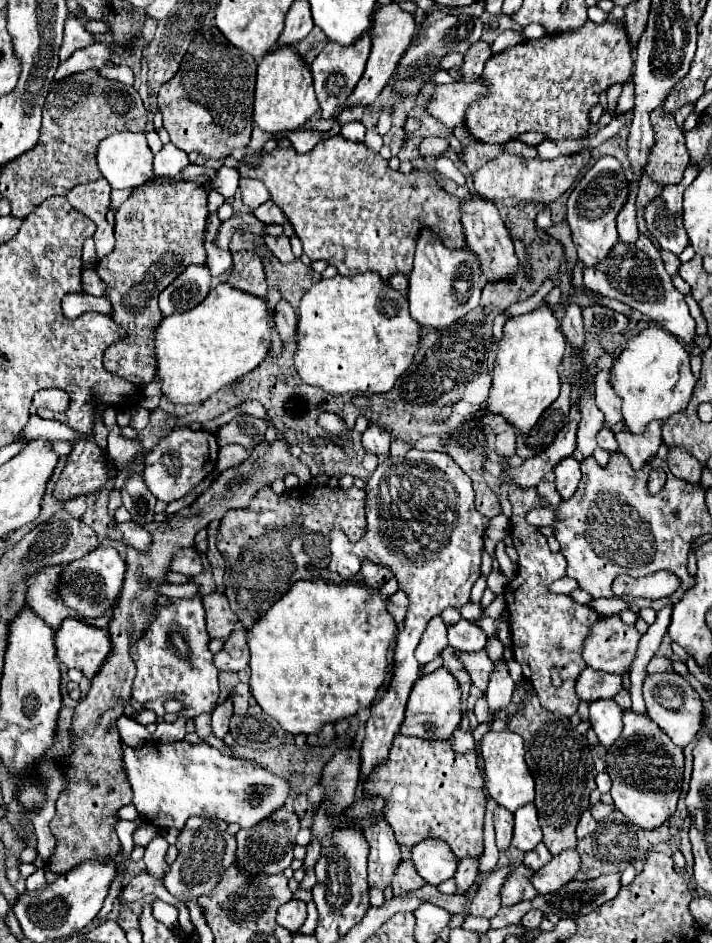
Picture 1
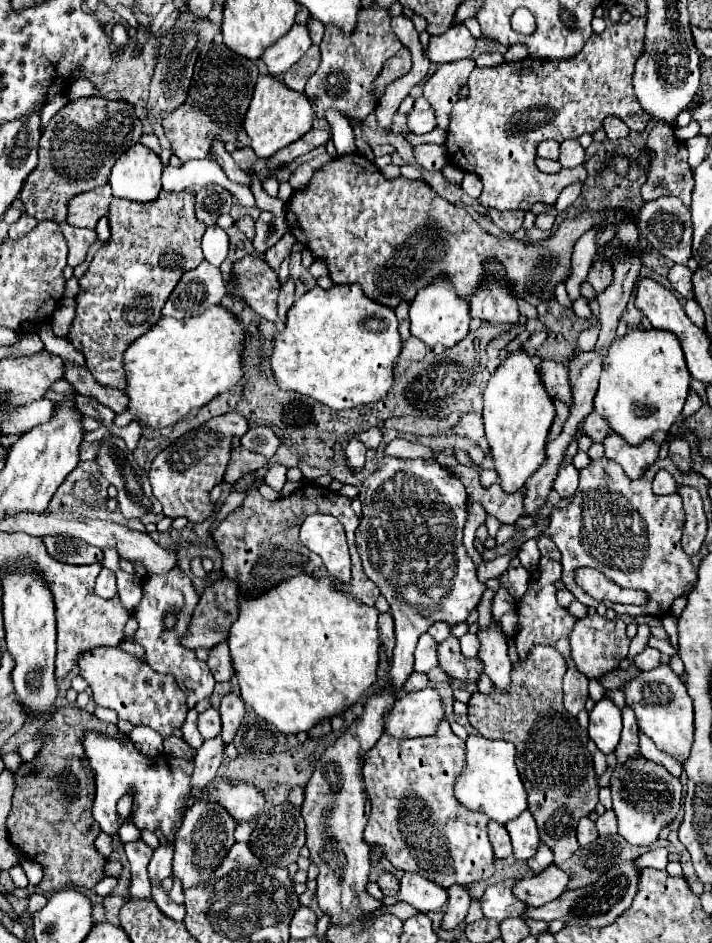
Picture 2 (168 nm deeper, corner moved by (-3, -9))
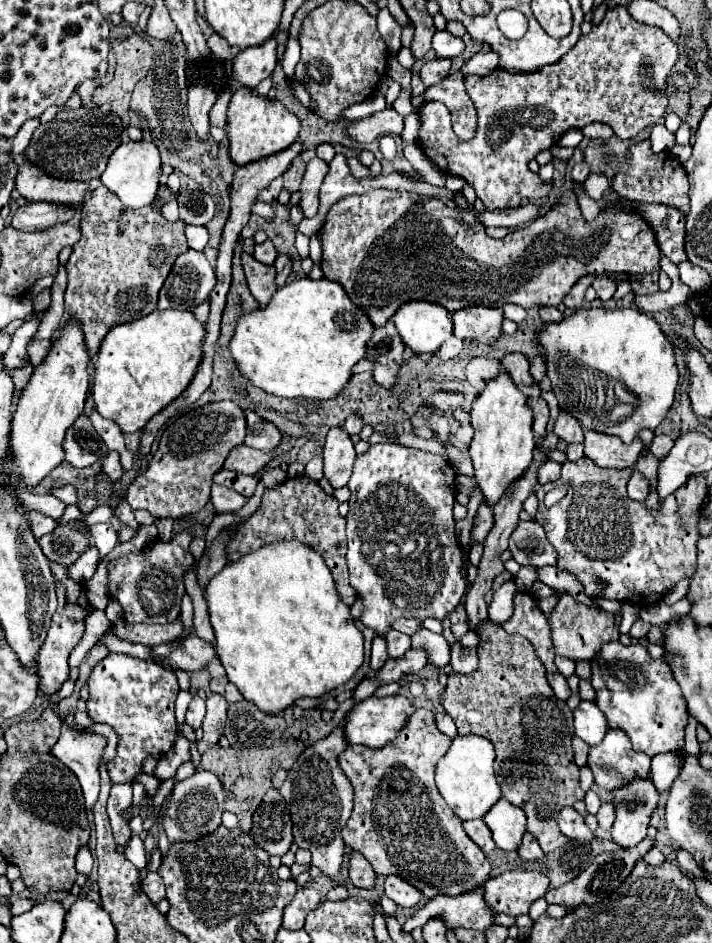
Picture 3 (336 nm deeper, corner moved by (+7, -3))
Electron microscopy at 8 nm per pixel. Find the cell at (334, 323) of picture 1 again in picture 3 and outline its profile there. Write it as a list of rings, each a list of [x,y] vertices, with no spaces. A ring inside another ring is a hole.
[[[298,278],[278,288],[264,308],[242,314],[228,348],[240,374],[264,392],[330,400],[350,380],[352,366],[364,358],[372,332],[368,316],[350,302],[340,284],[326,278]]]

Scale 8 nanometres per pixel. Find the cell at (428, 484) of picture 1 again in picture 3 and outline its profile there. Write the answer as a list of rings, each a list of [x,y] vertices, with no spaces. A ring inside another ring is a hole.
[[[384,442],[370,446],[364,454],[356,456],[354,470],[348,482],[352,492],[350,512],[346,520],[348,536],[348,572],[350,586],[362,600],[360,622],[374,628],[378,634],[390,630],[396,618],[438,618],[444,620],[460,602],[466,592],[462,570],[462,550],[456,538],[452,506],[456,494],[456,472],[440,454],[404,448],[400,444]]]

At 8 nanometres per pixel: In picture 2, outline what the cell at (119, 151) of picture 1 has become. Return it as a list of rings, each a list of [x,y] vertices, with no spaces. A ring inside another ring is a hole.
[[[134,144],[118,156],[116,164],[110,170],[108,184],[112,186],[116,198],[150,202],[158,196],[162,188],[162,168],[164,164],[158,154],[154,154],[142,144]]]

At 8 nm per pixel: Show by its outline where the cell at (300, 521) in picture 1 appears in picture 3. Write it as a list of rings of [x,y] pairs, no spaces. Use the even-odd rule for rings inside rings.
[[[308,476],[286,478],[276,488],[266,488],[262,496],[260,508],[238,528],[234,538],[228,544],[228,558],[238,560],[248,552],[254,552],[266,544],[278,542],[280,538],[298,538],[298,540],[314,540],[314,548],[324,556],[340,598],[346,606],[352,606],[356,600],[356,592],[348,584],[348,566],[344,560],[346,554],[346,534],[344,534],[346,520],[338,514],[338,500],[328,496],[318,482],[310,480]]]

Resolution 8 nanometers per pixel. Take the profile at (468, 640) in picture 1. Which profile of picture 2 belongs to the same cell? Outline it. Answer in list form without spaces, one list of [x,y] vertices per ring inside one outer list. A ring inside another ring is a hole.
[[[464,634],[464,636],[460,638],[460,646],[462,646],[462,654],[464,654],[466,658],[478,656],[480,642],[478,642],[478,636],[476,636],[476,634]]]

